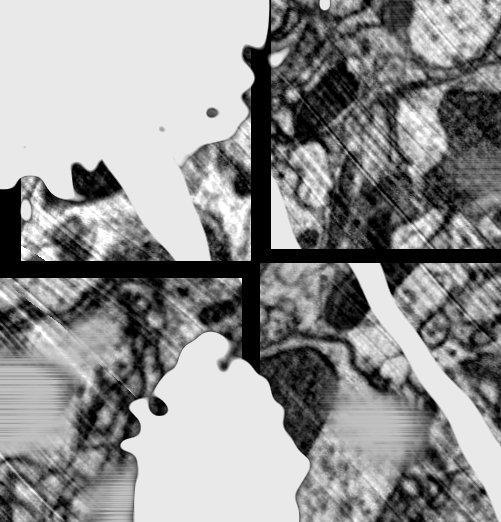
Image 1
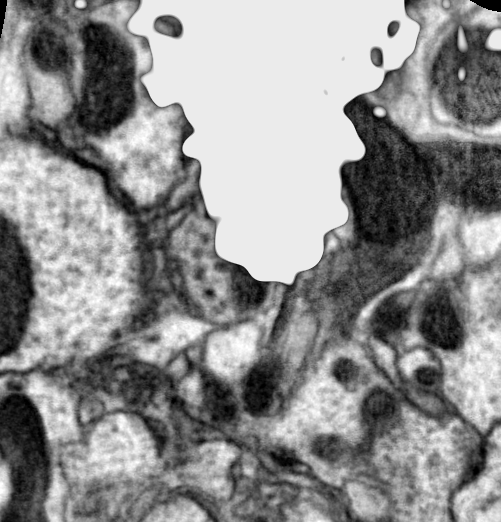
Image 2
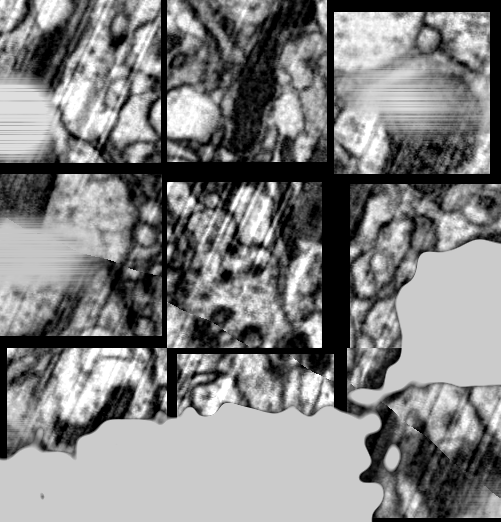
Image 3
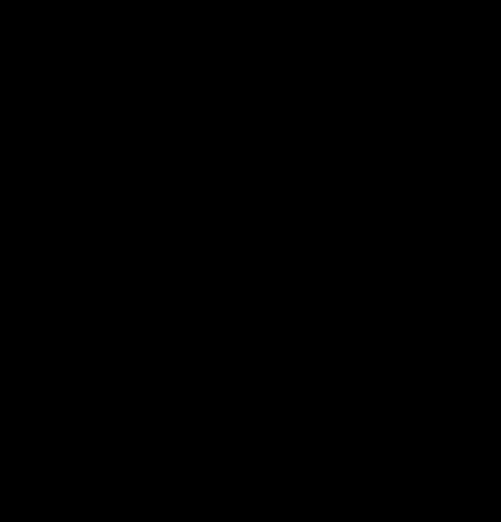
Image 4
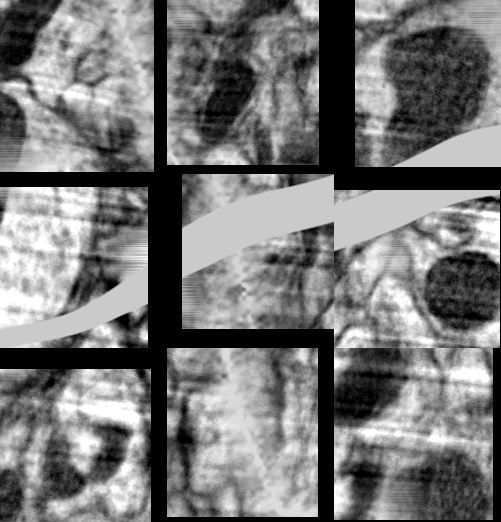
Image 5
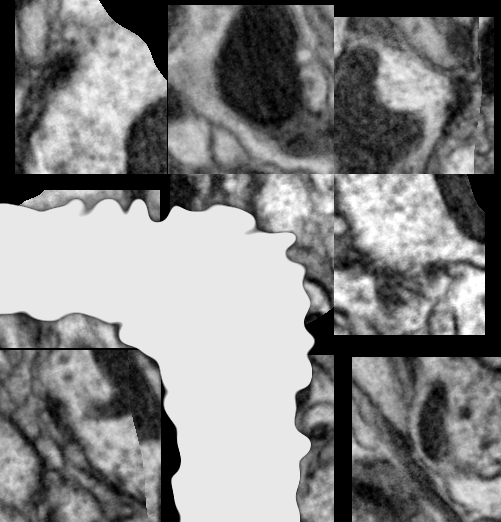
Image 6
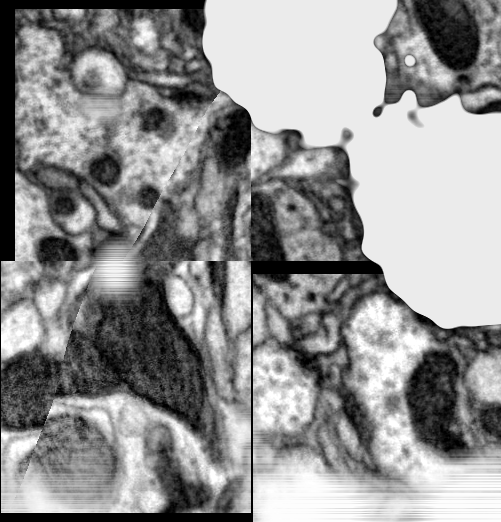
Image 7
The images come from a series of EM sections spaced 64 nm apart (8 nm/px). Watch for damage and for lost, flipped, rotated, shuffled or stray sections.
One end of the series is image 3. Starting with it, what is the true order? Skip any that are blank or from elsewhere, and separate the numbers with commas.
3, 5, 1, 6, 2, 7

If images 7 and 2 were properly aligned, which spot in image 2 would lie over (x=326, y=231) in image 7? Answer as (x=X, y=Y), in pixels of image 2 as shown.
(x=181, y=262)

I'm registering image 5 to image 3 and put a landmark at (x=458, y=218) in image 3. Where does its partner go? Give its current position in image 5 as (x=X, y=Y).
(x=433, y=242)

